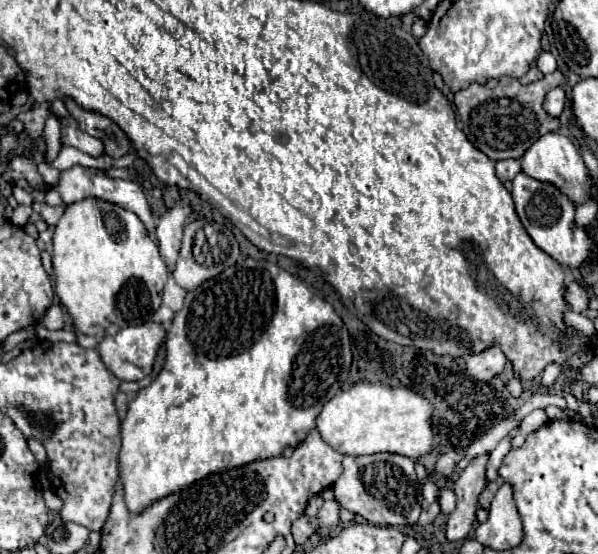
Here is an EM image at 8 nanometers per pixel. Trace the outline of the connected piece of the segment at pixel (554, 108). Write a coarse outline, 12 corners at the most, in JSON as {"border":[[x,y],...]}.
{"border":[[554,88],[544,98],[544,110],[560,116],[566,94]]}

